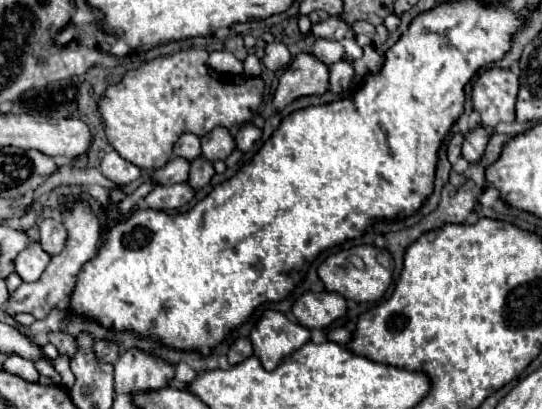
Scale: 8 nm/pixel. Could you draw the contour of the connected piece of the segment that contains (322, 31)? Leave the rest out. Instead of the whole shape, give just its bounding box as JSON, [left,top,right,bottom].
[311,16,351,40]

